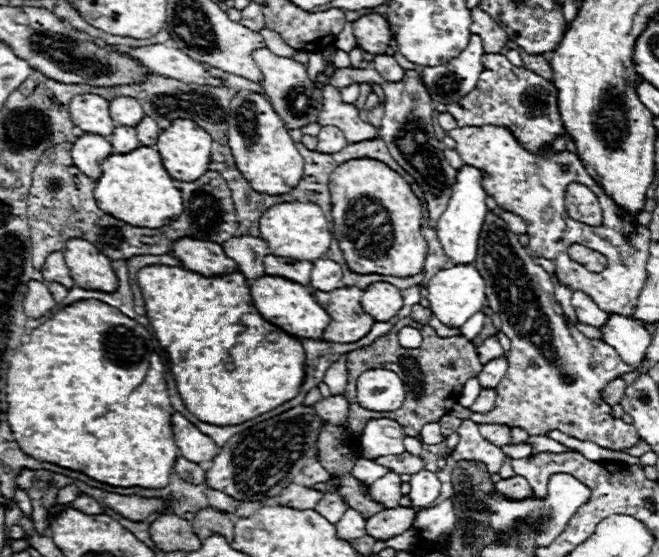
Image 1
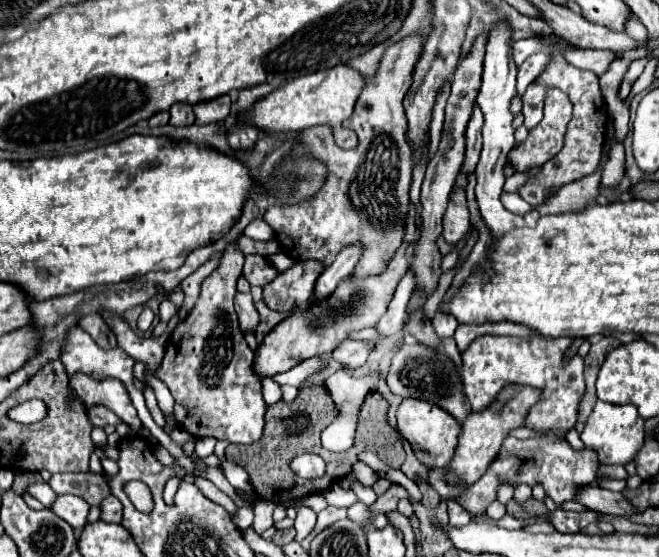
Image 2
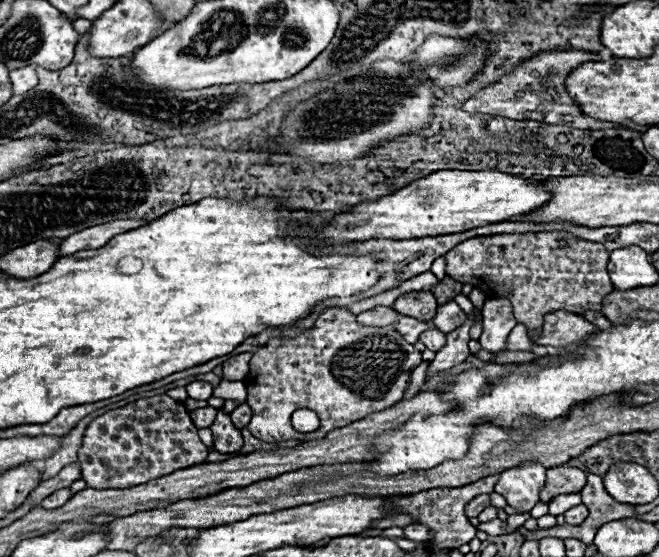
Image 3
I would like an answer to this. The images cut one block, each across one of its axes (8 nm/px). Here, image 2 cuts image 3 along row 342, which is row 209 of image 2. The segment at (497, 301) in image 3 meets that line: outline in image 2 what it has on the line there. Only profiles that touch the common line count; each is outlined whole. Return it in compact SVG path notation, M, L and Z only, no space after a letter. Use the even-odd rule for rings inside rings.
M498 24L496 28L492 28L488 36L488 44L486 44L486 58L484 58L484 72L482 72L482 86L480 86L480 108L484 112L484 128L482 128L484 148L480 154L480 162L476 166L476 178L478 178L476 200L478 200L484 222L494 232L496 238L512 228L522 228L522 226L532 228L536 226L540 218L538 210L530 210L524 216L510 214L500 202L506 154L514 146L514 128L512 128L514 114L510 112L510 100L514 98L514 94L516 94L516 66L514 66L512 48L510 48L510 28L508 24Z

